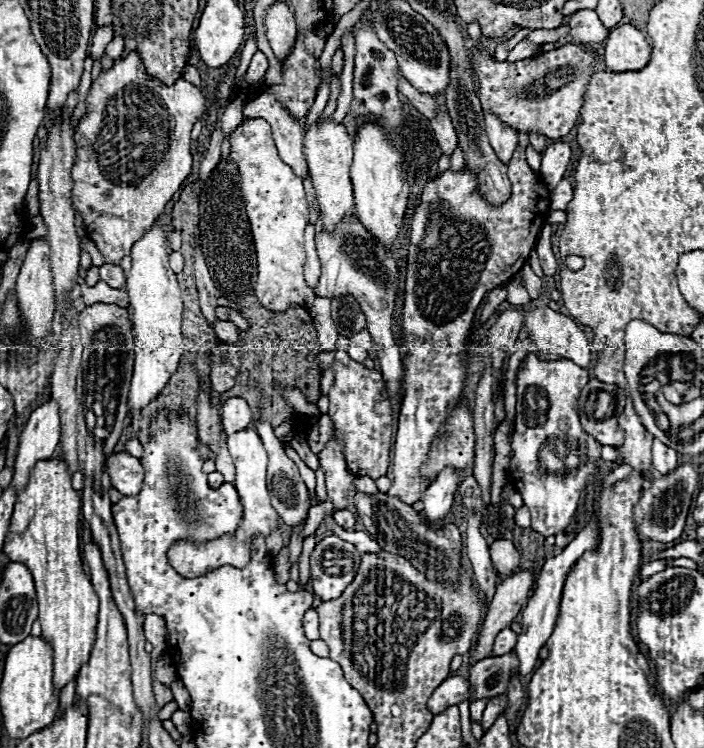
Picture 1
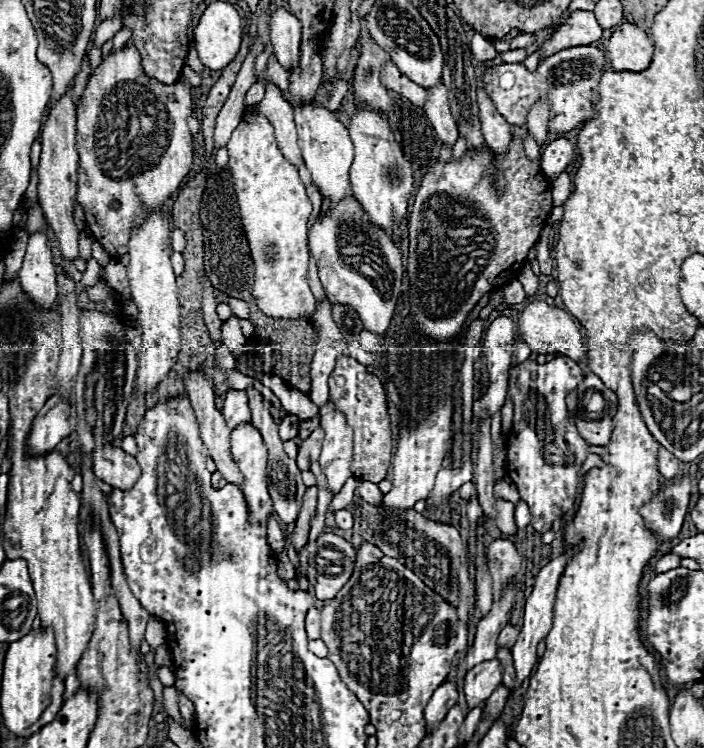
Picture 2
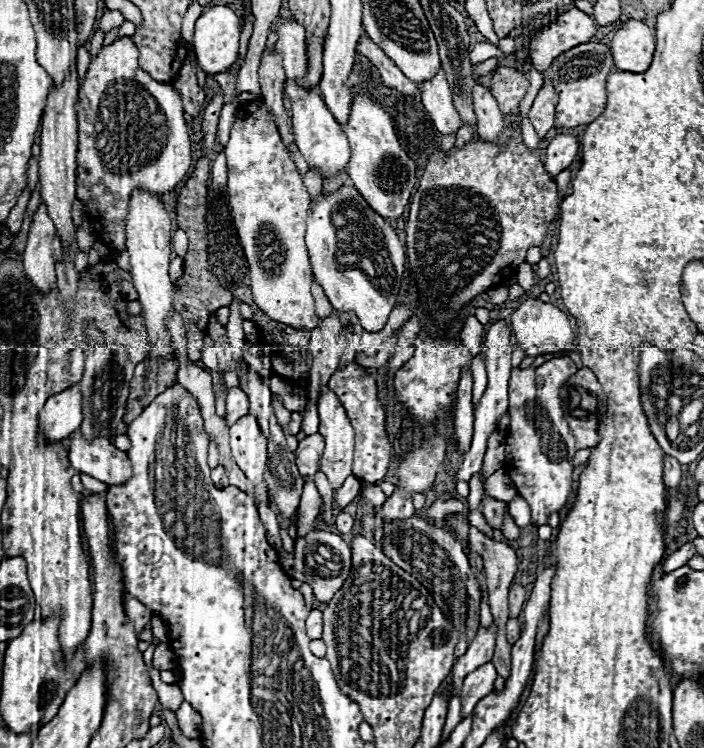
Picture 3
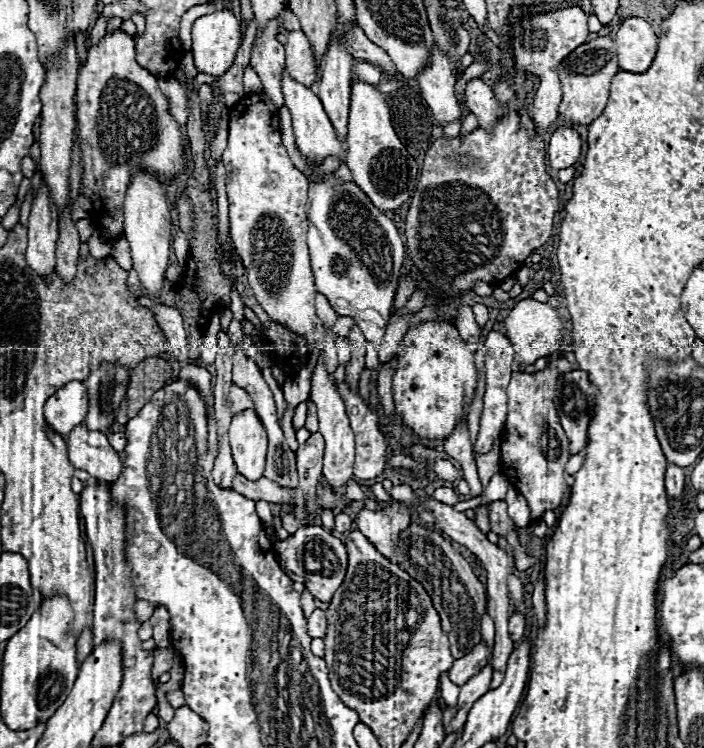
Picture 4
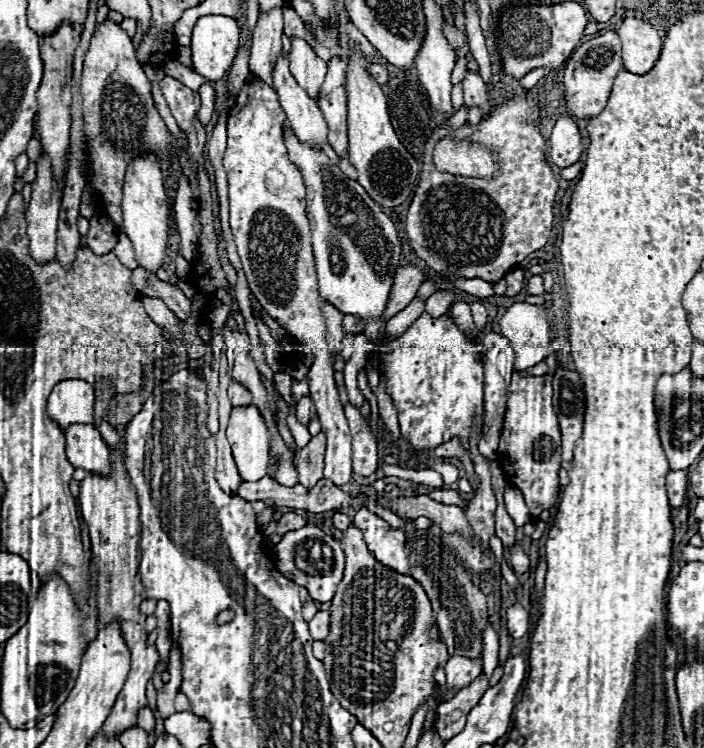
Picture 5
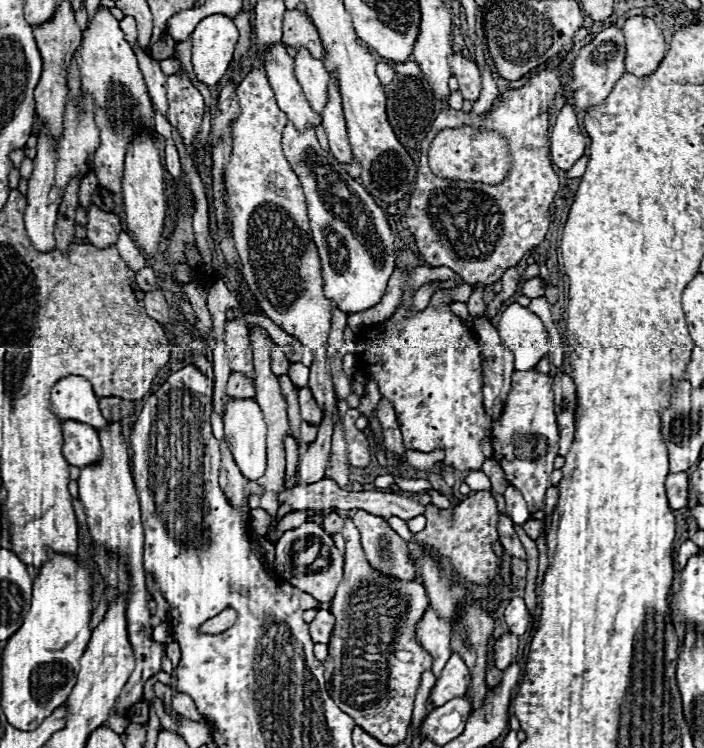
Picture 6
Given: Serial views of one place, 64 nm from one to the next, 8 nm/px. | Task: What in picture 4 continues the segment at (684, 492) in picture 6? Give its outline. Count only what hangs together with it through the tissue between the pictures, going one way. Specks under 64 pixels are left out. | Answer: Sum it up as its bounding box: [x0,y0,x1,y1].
[666,462,684,498]

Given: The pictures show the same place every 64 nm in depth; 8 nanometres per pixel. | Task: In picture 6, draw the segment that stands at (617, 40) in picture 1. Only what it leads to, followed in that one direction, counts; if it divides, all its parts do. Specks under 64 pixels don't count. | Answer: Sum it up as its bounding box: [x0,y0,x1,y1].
[622,16,666,76]

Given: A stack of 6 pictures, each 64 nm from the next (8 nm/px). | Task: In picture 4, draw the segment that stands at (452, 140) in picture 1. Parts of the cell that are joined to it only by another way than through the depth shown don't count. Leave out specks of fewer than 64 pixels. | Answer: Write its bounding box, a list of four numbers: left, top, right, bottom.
[418,46,462,128]

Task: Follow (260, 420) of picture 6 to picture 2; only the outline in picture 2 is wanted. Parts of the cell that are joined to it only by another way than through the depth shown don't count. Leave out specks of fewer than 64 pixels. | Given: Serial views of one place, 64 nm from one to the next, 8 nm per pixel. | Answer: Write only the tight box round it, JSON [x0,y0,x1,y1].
[230,422,274,526]

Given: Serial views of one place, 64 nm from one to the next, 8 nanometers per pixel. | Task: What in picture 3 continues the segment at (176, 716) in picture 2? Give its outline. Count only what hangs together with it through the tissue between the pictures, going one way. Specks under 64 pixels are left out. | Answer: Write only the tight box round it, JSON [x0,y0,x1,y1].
[144,646,182,712]

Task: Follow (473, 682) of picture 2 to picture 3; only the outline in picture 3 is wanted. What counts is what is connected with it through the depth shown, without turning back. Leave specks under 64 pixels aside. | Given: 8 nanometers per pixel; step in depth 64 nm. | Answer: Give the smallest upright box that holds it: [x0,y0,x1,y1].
[462,662,498,718]

